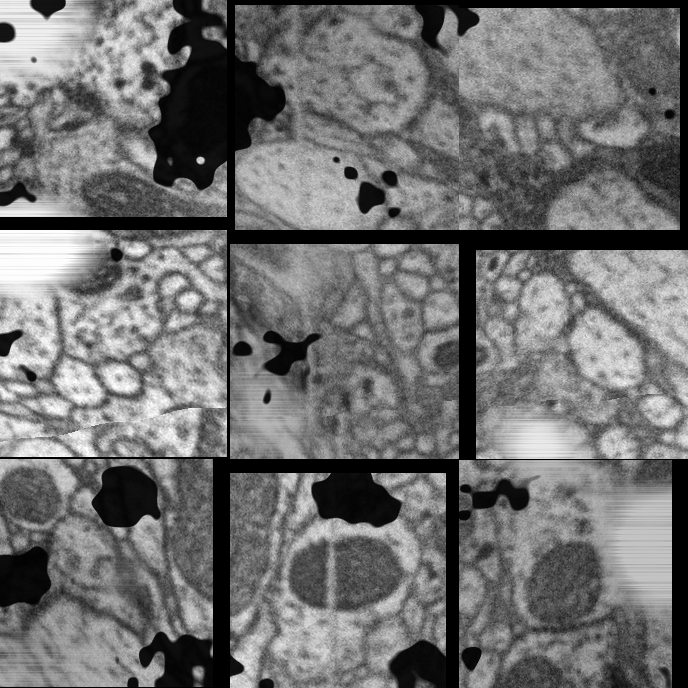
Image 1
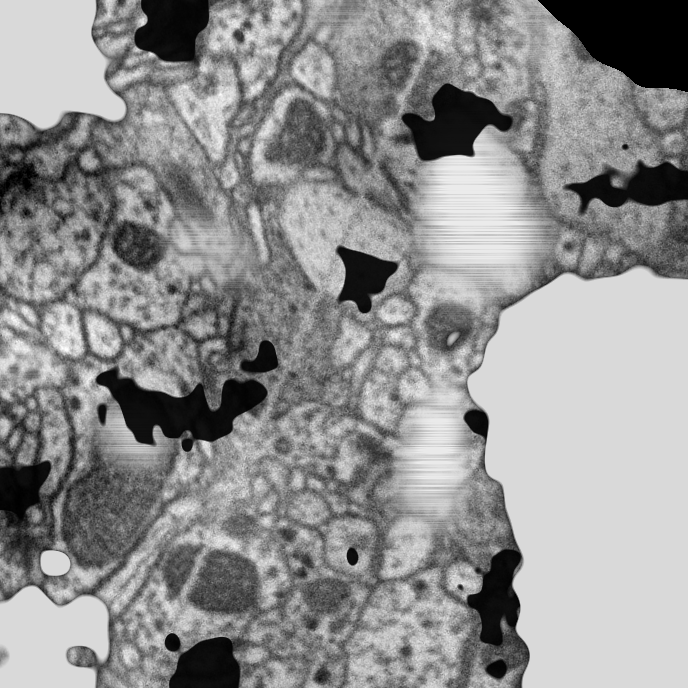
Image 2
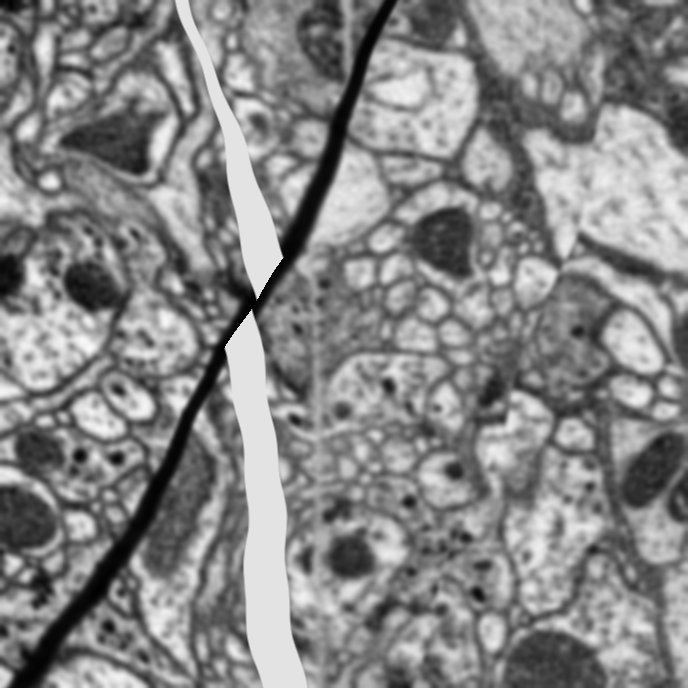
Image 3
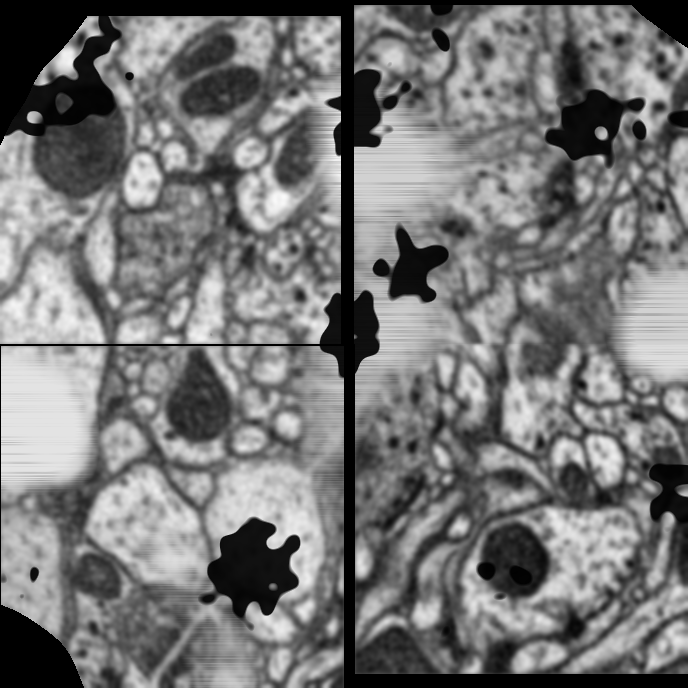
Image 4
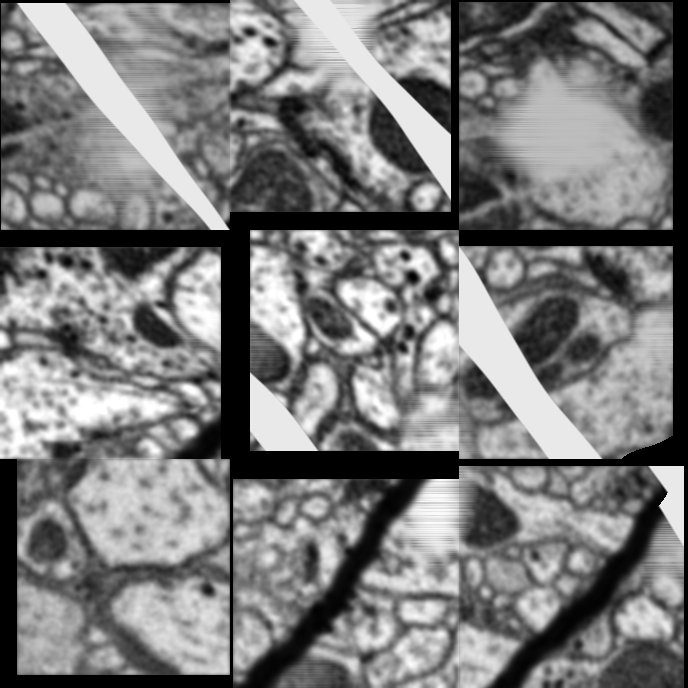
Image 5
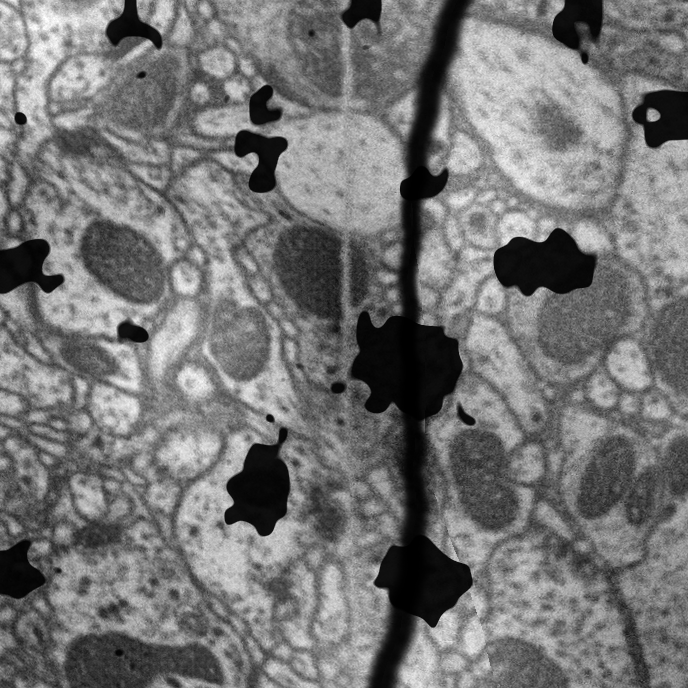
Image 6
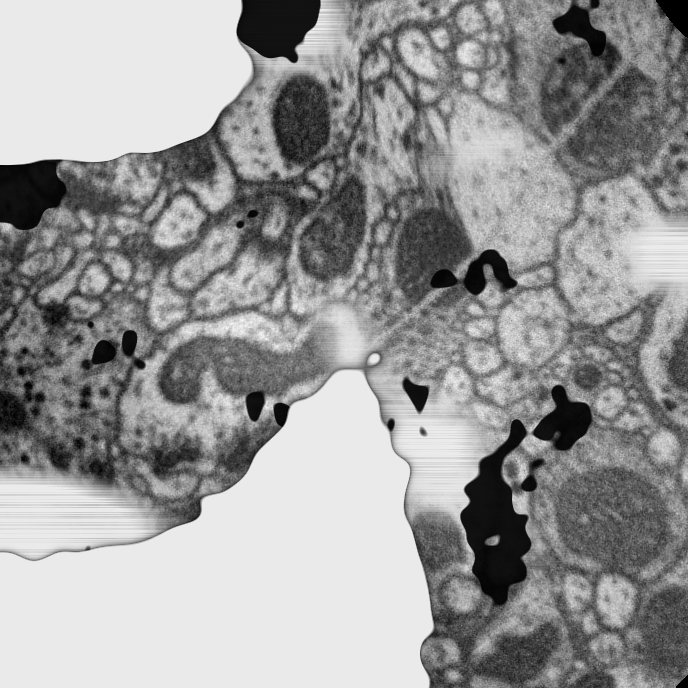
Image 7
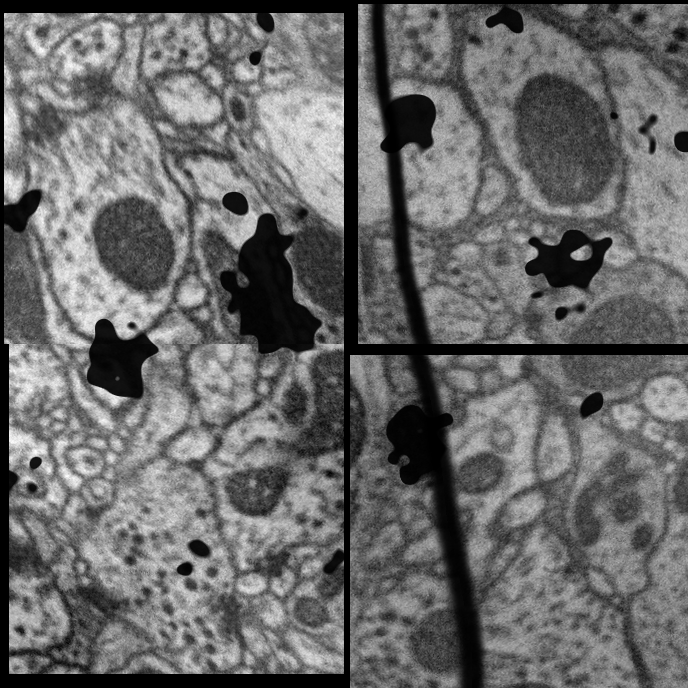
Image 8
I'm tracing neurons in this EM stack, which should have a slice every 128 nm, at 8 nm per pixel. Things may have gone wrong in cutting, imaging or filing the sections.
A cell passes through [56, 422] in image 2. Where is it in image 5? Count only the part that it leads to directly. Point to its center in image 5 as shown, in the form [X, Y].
[441, 357]

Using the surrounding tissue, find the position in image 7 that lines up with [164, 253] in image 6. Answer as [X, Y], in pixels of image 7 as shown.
[326, 141]

